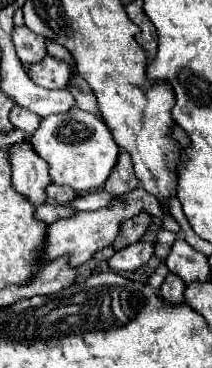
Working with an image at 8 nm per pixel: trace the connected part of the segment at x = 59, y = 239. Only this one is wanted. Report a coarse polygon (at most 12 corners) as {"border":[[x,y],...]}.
{"border":[[143,188],[106,208],[76,212],[48,226],[44,262],[68,254],[72,266],[118,236],[142,211],[181,231]]}

